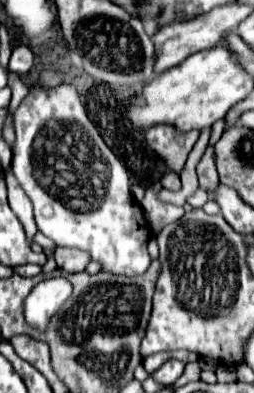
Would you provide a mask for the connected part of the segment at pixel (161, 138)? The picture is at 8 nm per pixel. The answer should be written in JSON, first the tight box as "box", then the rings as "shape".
{"box":[145,125,199,171],"shape":[[[153,125],[145,131],[145,139],[147,145],[161,155],[163,159],[167,159],[167,165],[173,167],[173,171],[181,171],[189,151],[193,149],[195,141],[199,137],[199,131],[179,131],[173,125]]]}

